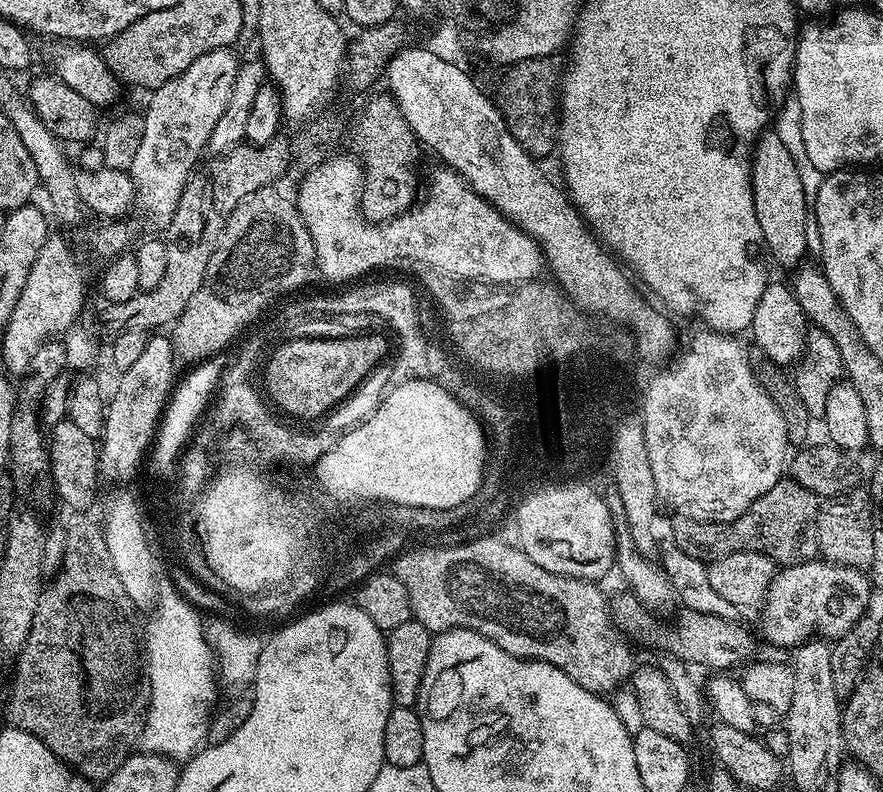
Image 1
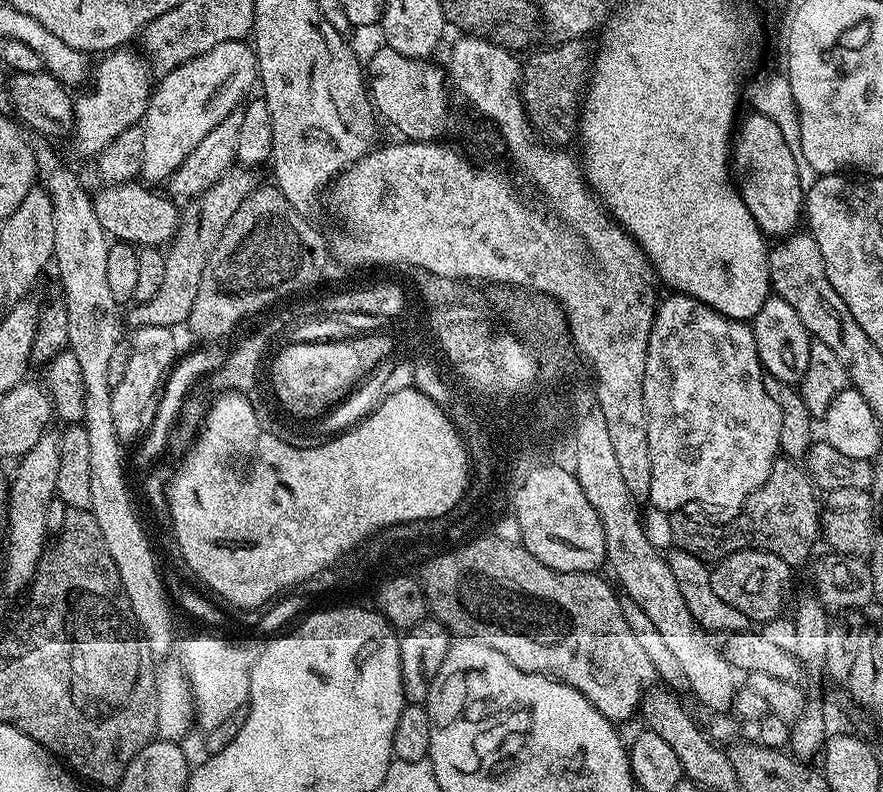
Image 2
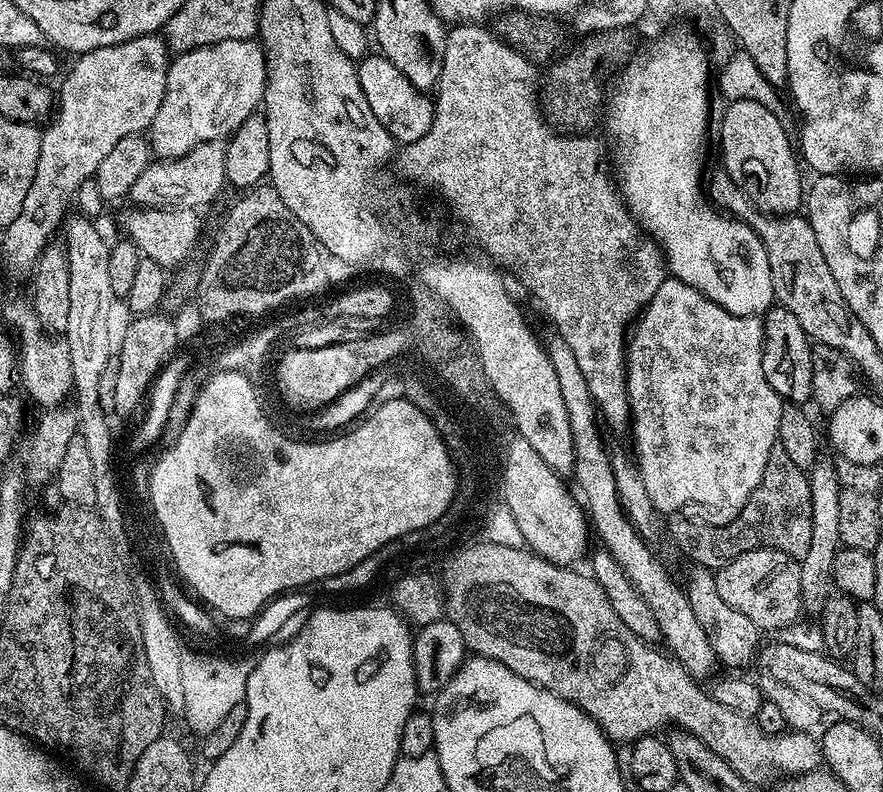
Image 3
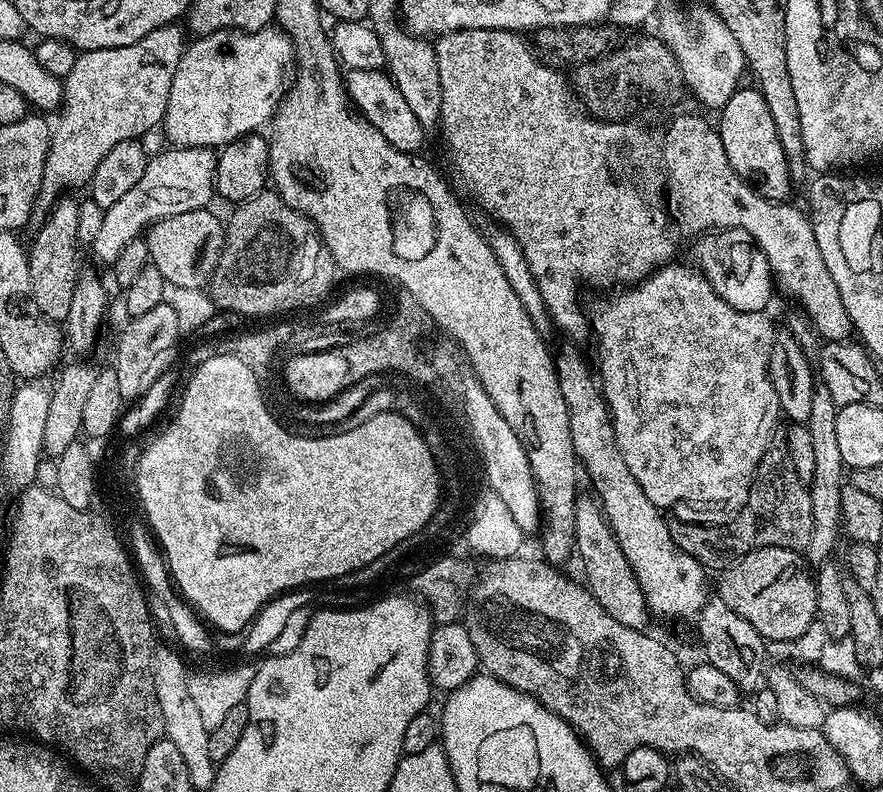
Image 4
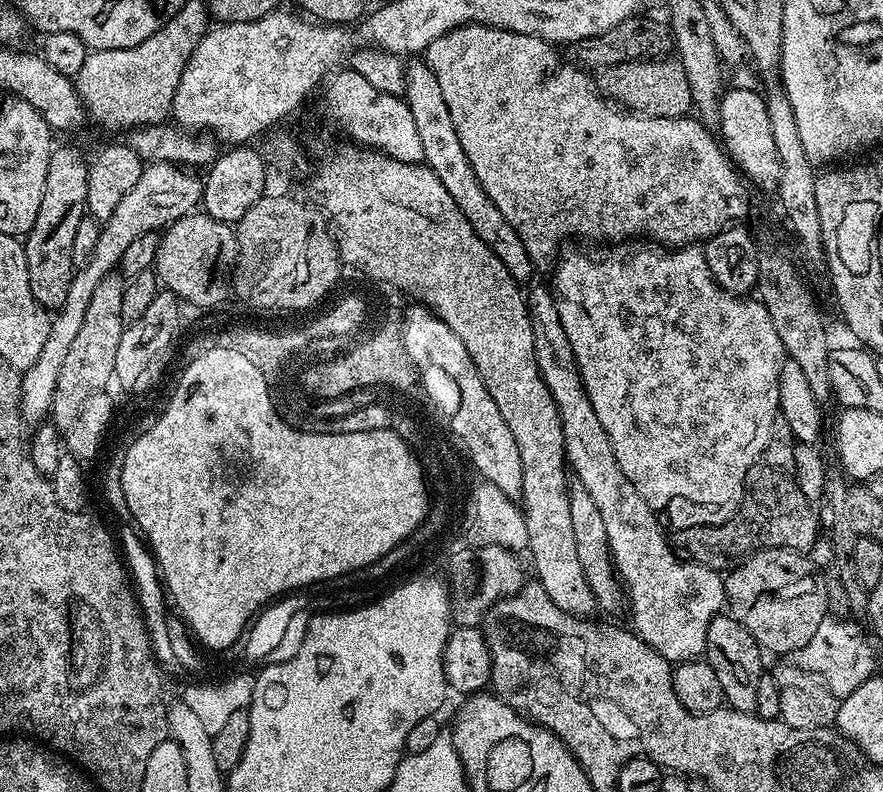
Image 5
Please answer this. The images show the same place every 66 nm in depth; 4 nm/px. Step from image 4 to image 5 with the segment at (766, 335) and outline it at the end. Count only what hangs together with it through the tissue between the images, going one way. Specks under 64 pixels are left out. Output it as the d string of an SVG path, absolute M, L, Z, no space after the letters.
M612 246L609 247L612 248L609 252L596 252L593 256L588 252L565 251L554 268L554 295L558 318L562 318L562 330L566 330L568 345L574 352L582 386L590 398L590 406L594 406L594 414L598 414L602 430L606 430L608 441L614 450L614 458L618 458L618 466L622 466L622 474L626 474L626 478L634 482L634 490L638 490L638 494L646 498L653 510L661 510L660 508L666 507L671 500L689 500L692 504L717 508L718 511L724 512L723 514L731 514L746 498L744 483L748 480L748 471L751 468L753 471L763 457L764 447L770 438L774 422L778 419L780 368L784 364L786 353L777 332L774 331L774 322L770 322L766 306L760 303L759 299L745 298L743 295L726 291L712 276L703 247L681 246L671 250L664 246L648 247L652 248L627 252L624 249L627 247Z

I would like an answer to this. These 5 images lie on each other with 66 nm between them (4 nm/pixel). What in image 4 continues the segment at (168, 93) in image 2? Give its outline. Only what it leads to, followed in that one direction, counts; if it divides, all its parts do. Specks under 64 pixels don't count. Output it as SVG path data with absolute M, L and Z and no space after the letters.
M276 26L257 32L215 32L209 36L195 37L185 47L178 62L178 70L174 70L174 82L170 82L170 98L166 102L162 125L167 143L178 148L216 150L243 136L259 133L260 127L263 124L265 127L271 121L276 105L286 91L286 81L289 79L293 60L291 43Z

